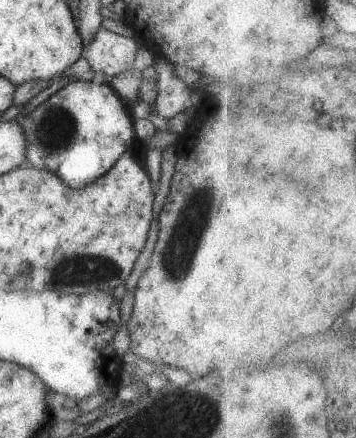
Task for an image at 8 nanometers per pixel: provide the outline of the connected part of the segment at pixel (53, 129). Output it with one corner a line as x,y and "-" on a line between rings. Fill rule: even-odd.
70,80
67,86
20,119
20,123
26,132
28,142
26,160
35,168
54,172
73,188
91,184
103,176
103,173
109,172
121,155
130,153
136,138
134,122
129,118
129,112
125,114
125,106
117,97
110,82
96,85
91,81

